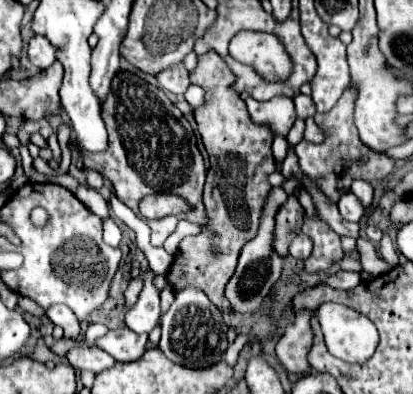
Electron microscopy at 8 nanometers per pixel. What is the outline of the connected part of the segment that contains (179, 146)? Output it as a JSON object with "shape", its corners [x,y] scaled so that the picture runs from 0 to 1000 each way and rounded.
{"shape":[[[293,175],[283,180],[269,211],[269,231],[259,236],[259,251],[245,266],[245,297],[264,338],[264,373],[245,388],[206,383],[191,368],[182,368],[182,378],[201,404],[206,424],[240,434],[274,464],[288,510],[298,510],[312,530],[337,541],[332,515],[351,495],[404,485],[419,495],[438,495],[472,525],[472,536],[453,546],[404,551],[390,561],[356,561],[356,571],[366,576],[366,622],[395,627],[400,607],[424,586],[438,556],[477,561],[477,571],[496,581],[506,551],[487,510],[496,464],[492,398],[477,378],[467,322],[443,297],[443,287],[404,251],[404,241],[385,221],[332,195],[327,185]]]}

